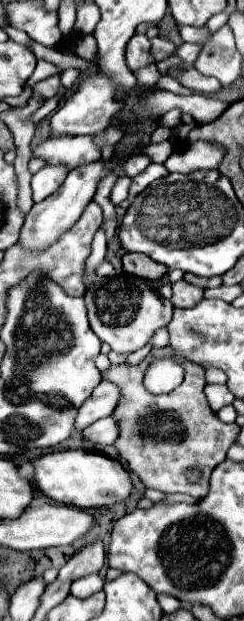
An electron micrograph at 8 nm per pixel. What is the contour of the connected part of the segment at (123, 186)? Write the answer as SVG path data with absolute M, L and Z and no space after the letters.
M128 176L118 178L118 182L116 182L114 190L112 190L112 202L114 202L114 204L120 204L122 200L126 200L126 198L128 198L130 184L132 184L132 178L128 178Z

